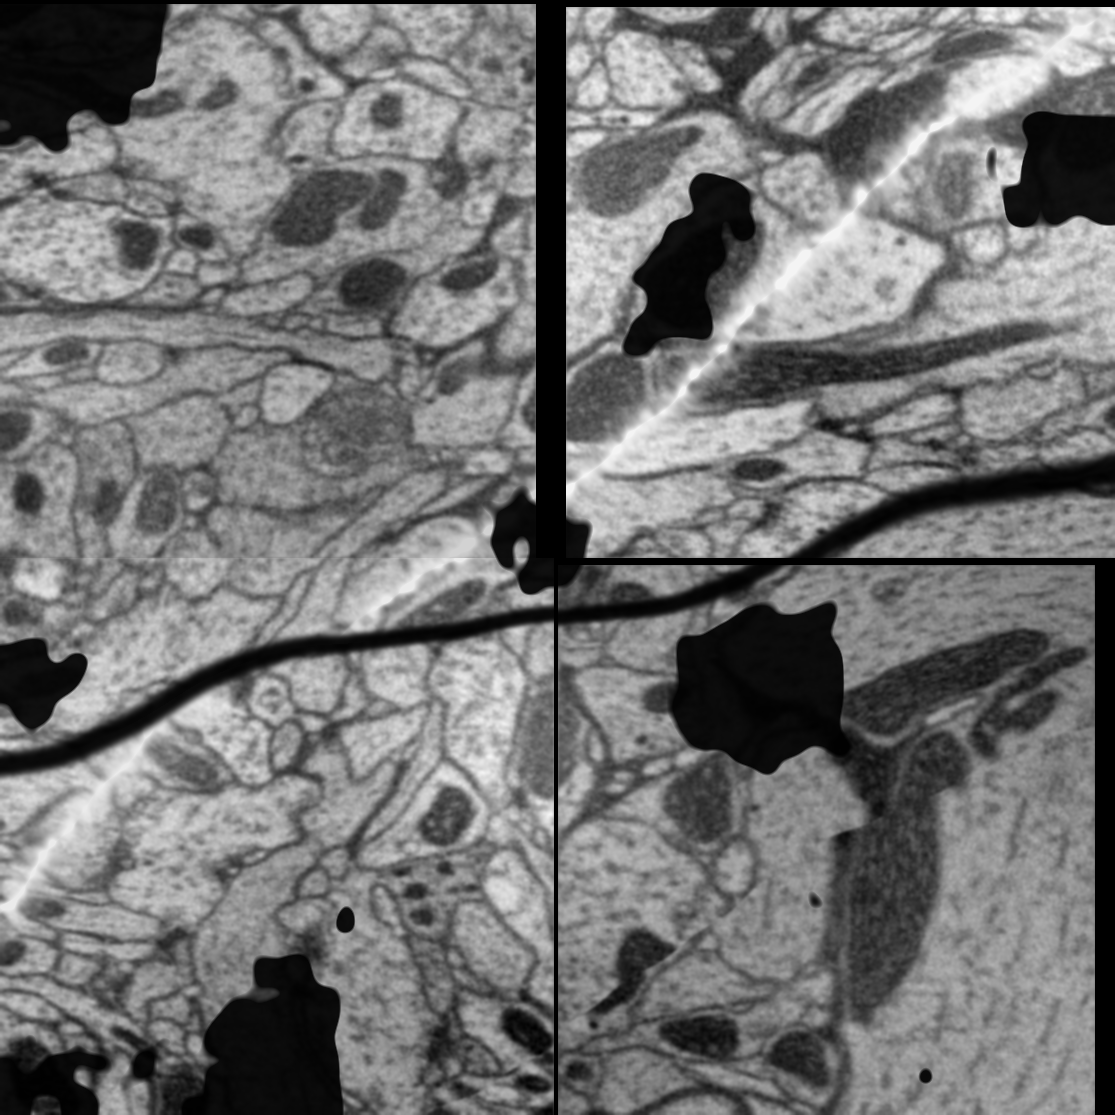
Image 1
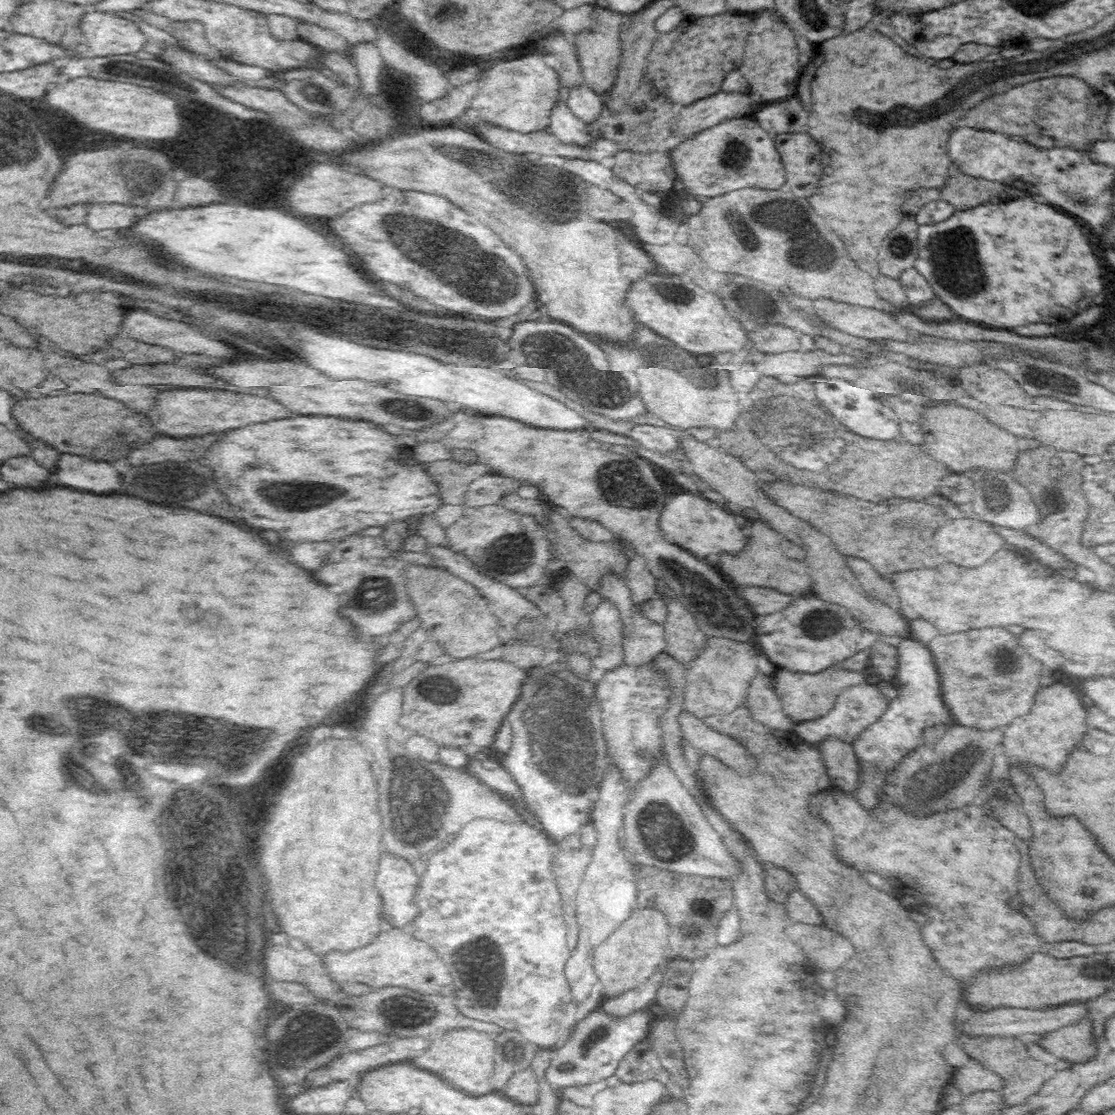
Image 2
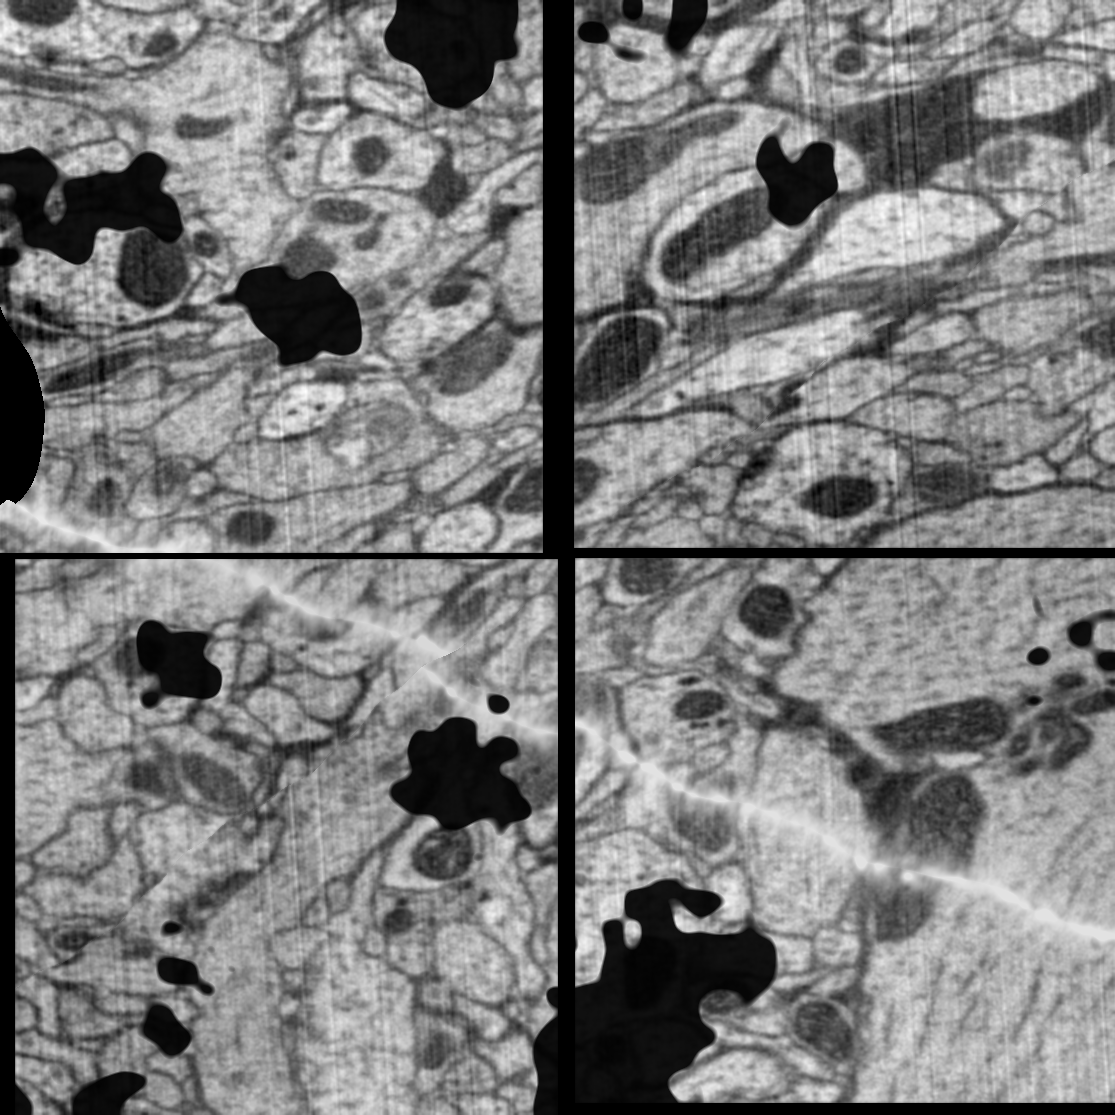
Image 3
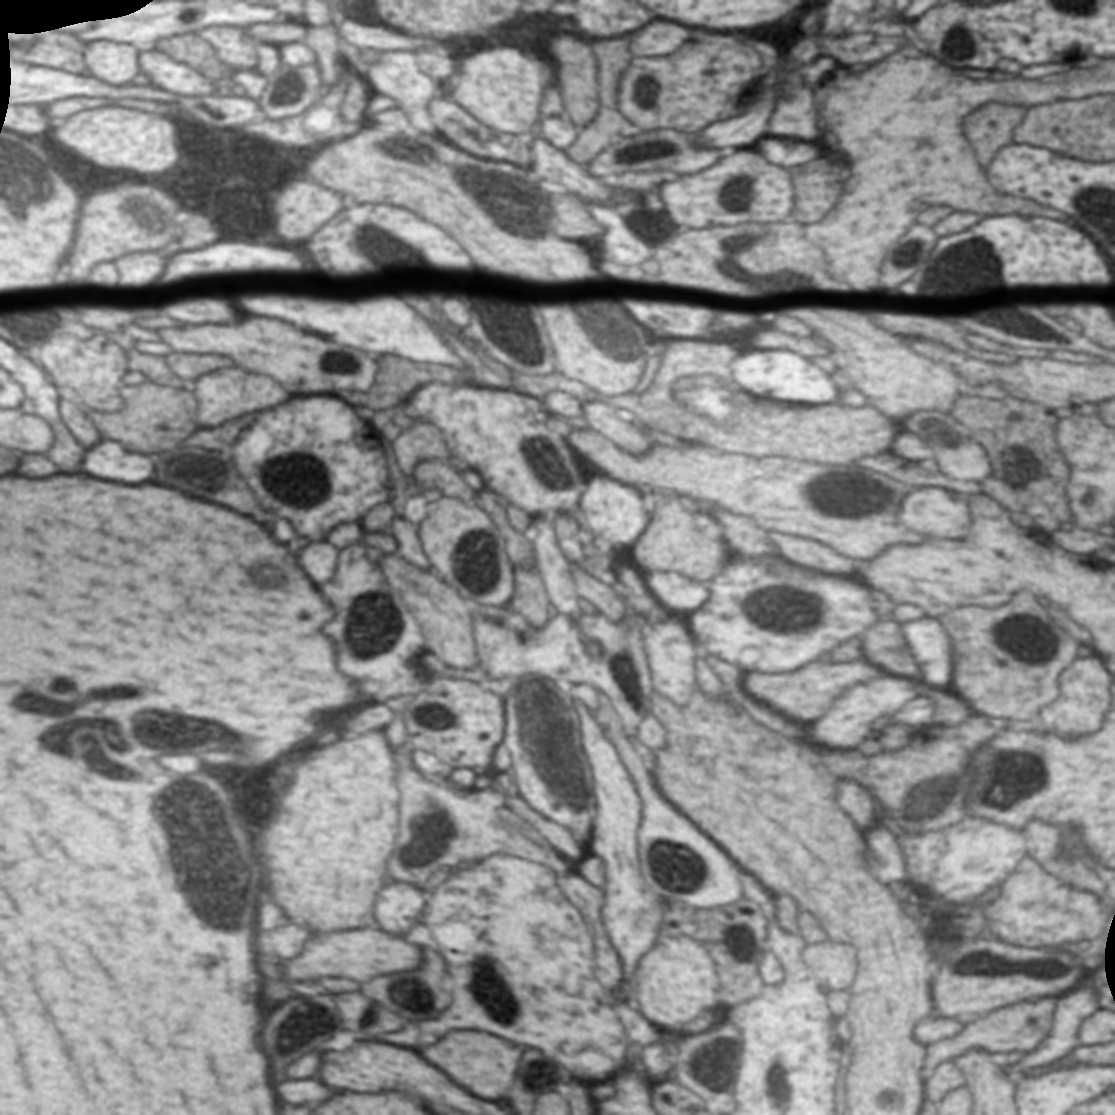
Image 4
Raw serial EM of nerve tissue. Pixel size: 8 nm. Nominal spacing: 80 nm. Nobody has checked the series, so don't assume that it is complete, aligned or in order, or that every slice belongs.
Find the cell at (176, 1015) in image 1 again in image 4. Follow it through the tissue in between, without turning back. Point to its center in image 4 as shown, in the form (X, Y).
(946, 1077)

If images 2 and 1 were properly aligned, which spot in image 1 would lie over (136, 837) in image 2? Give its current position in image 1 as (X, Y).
(961, 812)

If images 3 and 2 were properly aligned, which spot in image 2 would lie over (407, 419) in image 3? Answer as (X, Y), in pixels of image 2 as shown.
(751, 415)

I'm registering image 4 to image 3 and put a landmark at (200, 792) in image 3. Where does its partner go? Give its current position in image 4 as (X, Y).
(959, 797)

